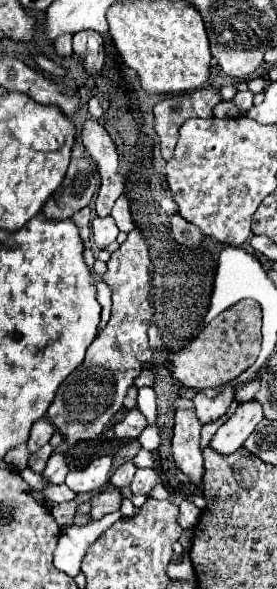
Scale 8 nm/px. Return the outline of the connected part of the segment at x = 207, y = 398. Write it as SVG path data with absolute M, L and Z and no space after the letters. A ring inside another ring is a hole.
M220 386L210 392L198 392L194 396L194 412L200 420L200 424L210 424L216 422L226 414L234 398L234 388L232 386Z

